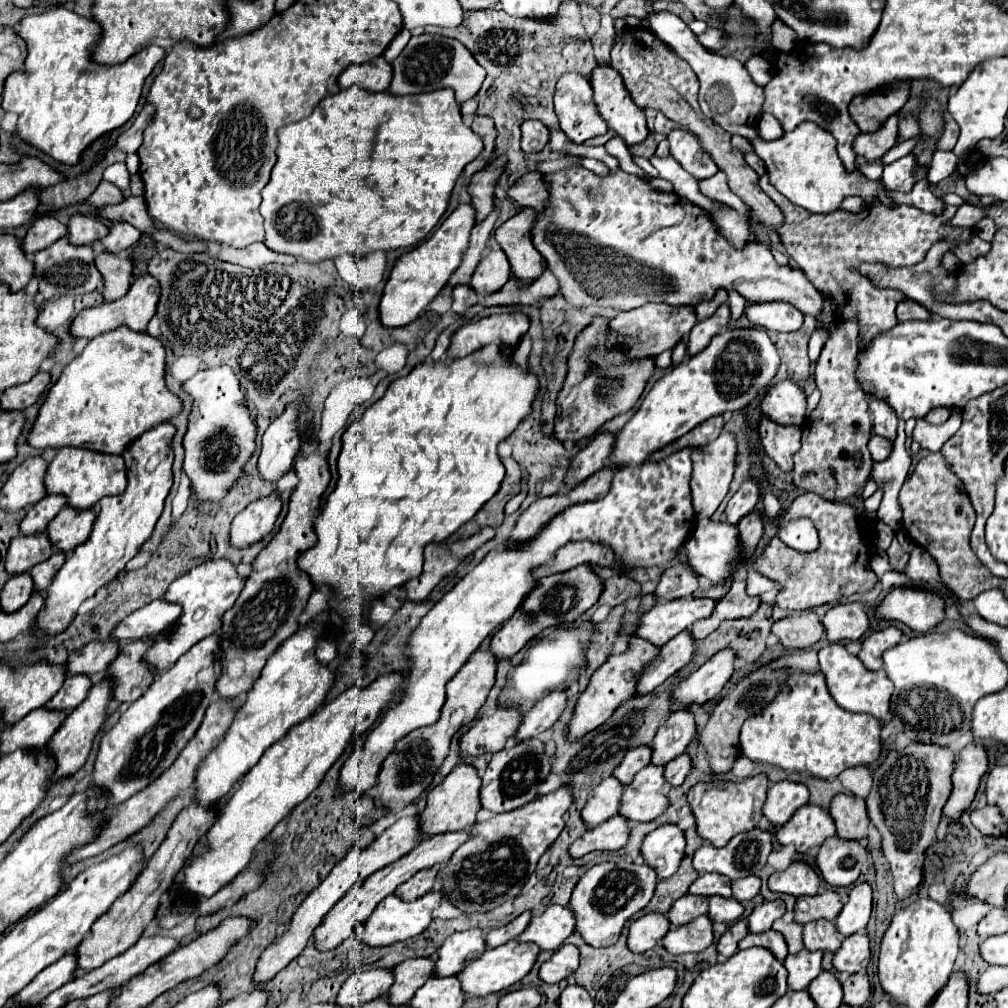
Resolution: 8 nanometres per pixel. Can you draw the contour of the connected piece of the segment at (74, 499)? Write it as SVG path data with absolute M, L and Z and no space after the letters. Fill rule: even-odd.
M65 446L59 448L57 456L51 460L45 474L45 486L49 494L65 494L69 506L85 510L95 506L103 496L113 496L127 488L125 460L119 454L103 454L91 448Z

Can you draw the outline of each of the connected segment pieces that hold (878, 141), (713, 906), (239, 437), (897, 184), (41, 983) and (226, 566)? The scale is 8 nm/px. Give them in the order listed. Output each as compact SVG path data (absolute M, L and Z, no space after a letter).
M891 116L883 128L879 128L877 132L869 132L869 134L859 134L855 140L855 152L859 156L865 156L867 160L879 160L887 154L887 150L891 150L897 144L897 136L899 136L899 118Z
M711 896L709 898L709 916L713 922L731 924L743 916L743 904L735 898Z
M229 366L197 372L185 382L185 390L193 394L193 412L183 438L183 472L189 476L191 488L199 500L221 500L243 476L243 466L255 452L257 424L251 418L249 406L245 404L245 394L239 380Z
M907 154L891 164L885 166L883 170L883 184L891 190L901 190L901 192L911 192L911 188L921 180L927 178L927 168L917 162L915 154Z
M69 952L67 956L59 958L51 968L45 968L23 988L23 992L17 994L15 1006L21 1004L39 1004L43 998L47 998L51 992L61 988L63 984L71 982L75 978L75 966L77 966L77 952Z
M217 558L217 560L209 560L201 566L195 566L185 576L177 578L169 586L169 590L165 594L165 600L181 604L183 614L177 620L173 632L167 634L165 638L159 638L157 644L153 648L149 648L147 654L145 654L145 660L149 660L157 668L157 674L163 674L193 644L197 644L199 640L203 640L205 636L209 636L209 634L213 634L221 628L223 614L235 606L243 586L245 586L245 576L241 576L237 572L235 564L229 558Z

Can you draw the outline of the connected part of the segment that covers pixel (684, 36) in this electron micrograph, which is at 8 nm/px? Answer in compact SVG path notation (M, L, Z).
M651 10L645 16L645 22L649 24L649 28L667 44L671 46L683 60L687 60L691 64L691 68L695 70L699 82L701 82L701 90L699 90L699 104L701 104L701 112L705 116L709 116L711 120L715 120L717 124L723 126L723 130L731 132L731 134L741 134L745 138L749 138L753 142L753 138L757 138L755 132L755 122L761 114L761 104L763 104L763 88L757 86L749 72L745 70L745 66L733 58L733 56L719 56L715 52L707 52L699 42L697 36L691 32L691 28L675 14L671 12L657 12Z

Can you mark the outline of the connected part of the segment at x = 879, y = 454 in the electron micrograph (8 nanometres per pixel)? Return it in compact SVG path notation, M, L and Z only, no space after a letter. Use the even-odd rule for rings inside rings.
M873 436L869 440L869 452L871 452L875 462L881 462L881 460L889 458L889 454L893 452L893 442L889 438L883 438L883 436Z

